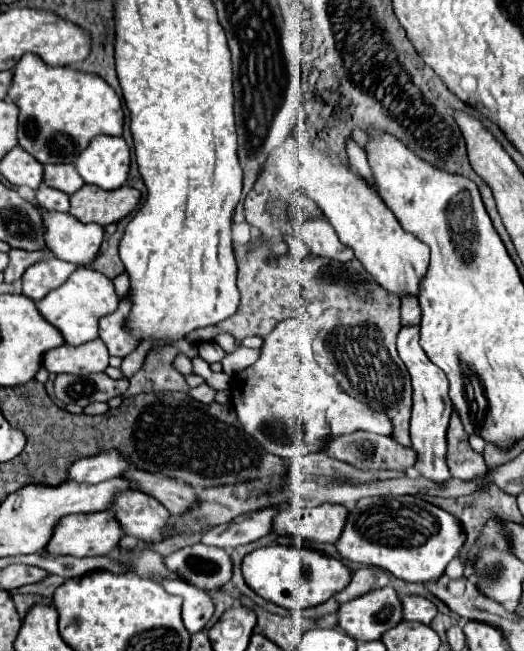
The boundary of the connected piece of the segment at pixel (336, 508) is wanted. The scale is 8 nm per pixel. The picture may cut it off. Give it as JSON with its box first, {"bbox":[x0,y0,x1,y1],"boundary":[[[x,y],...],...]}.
{"bbox":[273,503,349,543],"boundary":[[[323,503],[311,509],[287,507],[273,519],[273,531],[317,543],[335,543],[345,529],[349,509],[339,503]]]}

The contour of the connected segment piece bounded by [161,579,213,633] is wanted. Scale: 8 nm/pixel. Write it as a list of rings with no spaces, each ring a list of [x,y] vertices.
[[[161,581],[171,595],[181,595],[183,599],[183,623],[189,633],[197,633],[205,629],[213,615],[213,601],[207,591],[197,589],[195,585],[187,585],[187,581]]]

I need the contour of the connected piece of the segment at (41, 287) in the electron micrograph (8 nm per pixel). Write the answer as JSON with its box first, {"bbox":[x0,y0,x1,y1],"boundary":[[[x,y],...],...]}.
{"bbox":[23,257,77,301],"boundary":[[[57,257],[39,261],[23,273],[23,295],[31,297],[33,301],[39,301],[49,291],[63,285],[75,269],[77,269],[75,263],[69,263],[69,261],[63,261]]]}

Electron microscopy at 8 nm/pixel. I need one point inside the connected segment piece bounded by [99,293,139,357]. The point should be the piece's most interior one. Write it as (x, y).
(113, 329)

